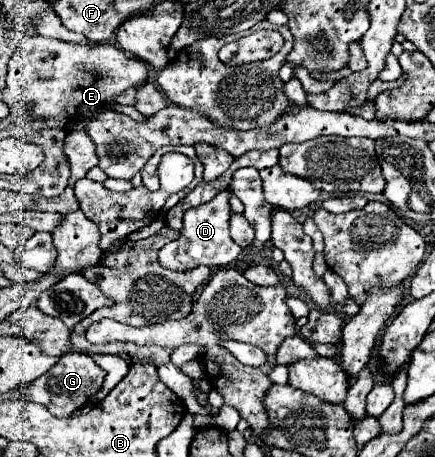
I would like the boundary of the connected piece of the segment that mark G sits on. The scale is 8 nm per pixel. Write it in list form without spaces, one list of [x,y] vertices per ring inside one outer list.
[[[67,353],[59,357],[59,361],[39,379],[35,379],[31,385],[19,387],[17,395],[47,407],[55,417],[69,417],[73,411],[81,409],[91,401],[91,397],[101,389],[103,379],[105,379],[105,371],[89,355]]]

